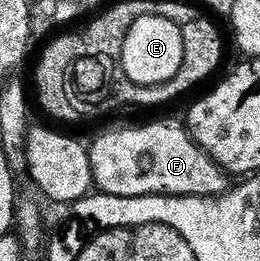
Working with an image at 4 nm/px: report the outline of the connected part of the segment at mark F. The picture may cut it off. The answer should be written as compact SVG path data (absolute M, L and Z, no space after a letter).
M152 122L149 126L132 126L129 130L108 130L100 134L87 151L90 175L97 191L118 197L144 197L166 194L173 198L214 198L229 189L229 175L209 158L193 137L168 122Z

